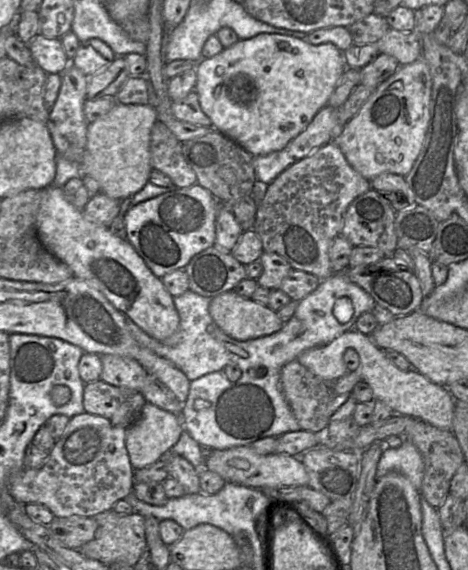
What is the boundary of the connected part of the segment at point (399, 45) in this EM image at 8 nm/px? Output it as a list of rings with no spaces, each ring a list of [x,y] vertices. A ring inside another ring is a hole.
[[[388,29],[375,45],[380,53],[393,56],[400,66],[421,58],[420,35],[415,30],[403,33]]]

